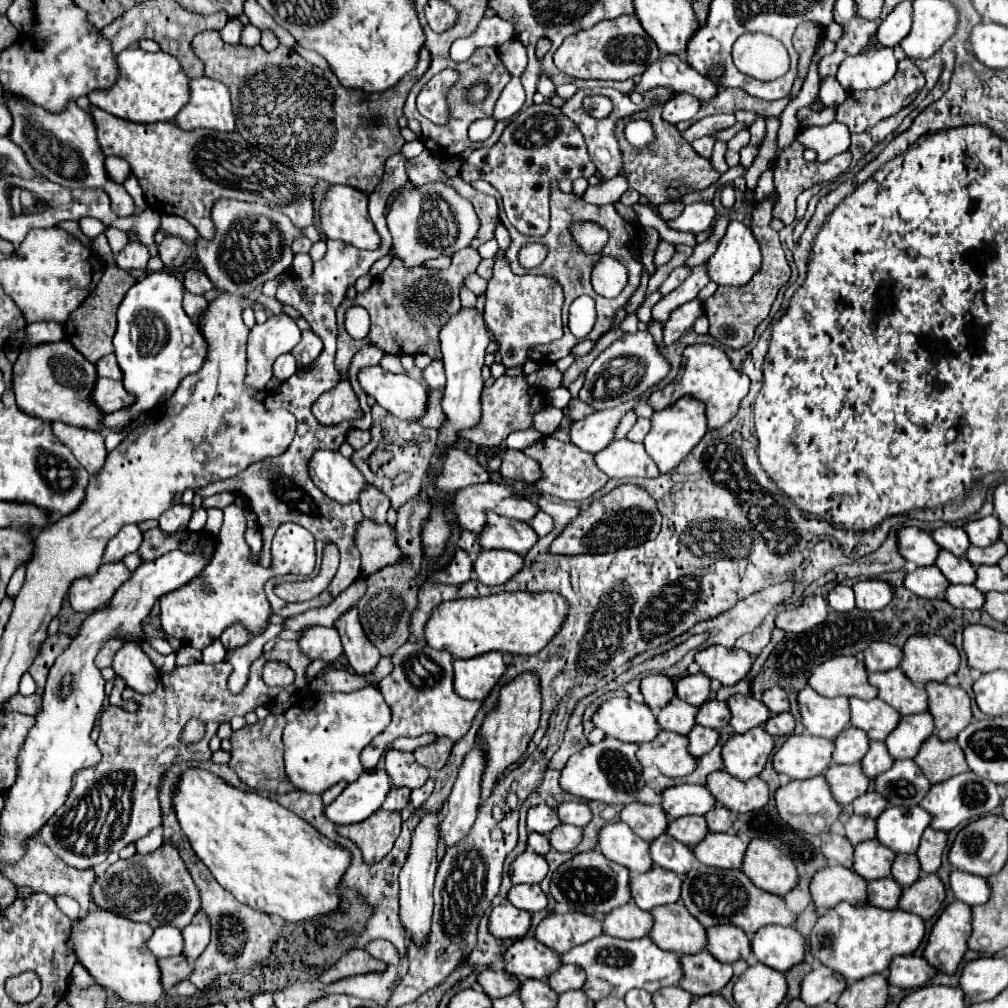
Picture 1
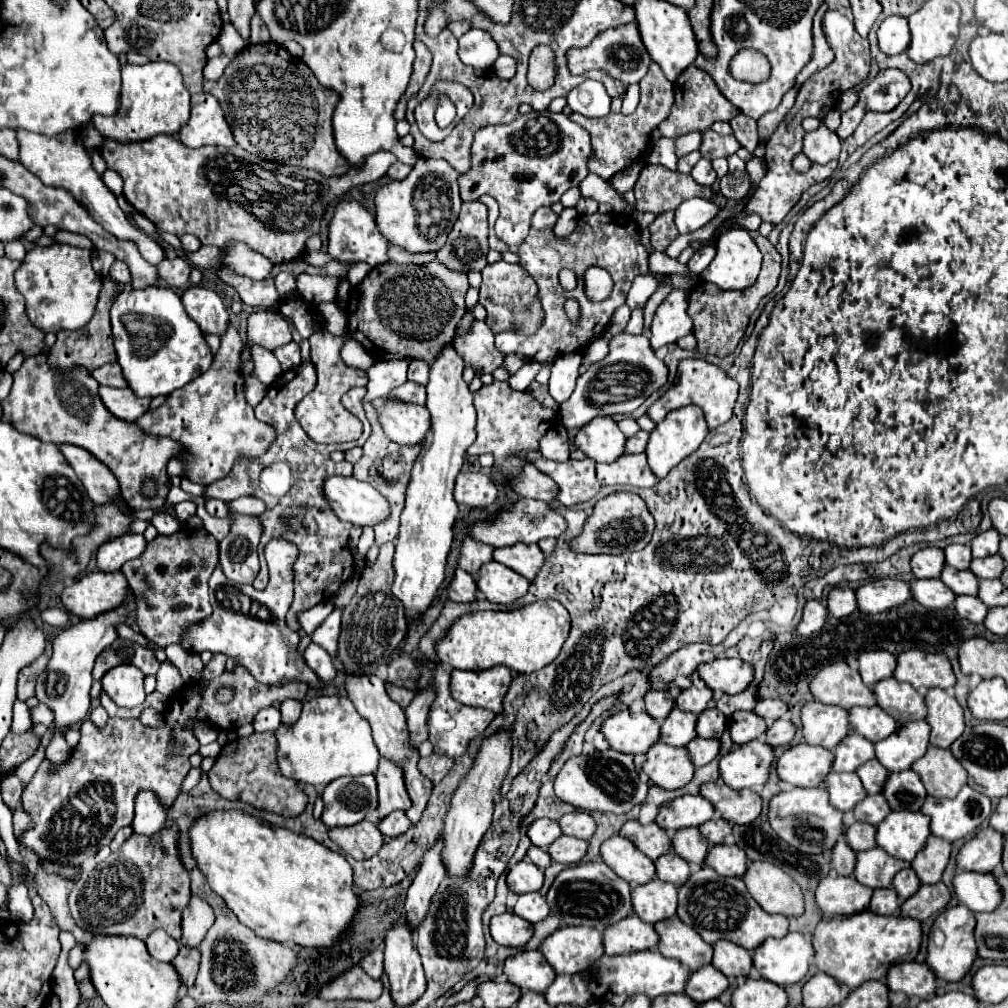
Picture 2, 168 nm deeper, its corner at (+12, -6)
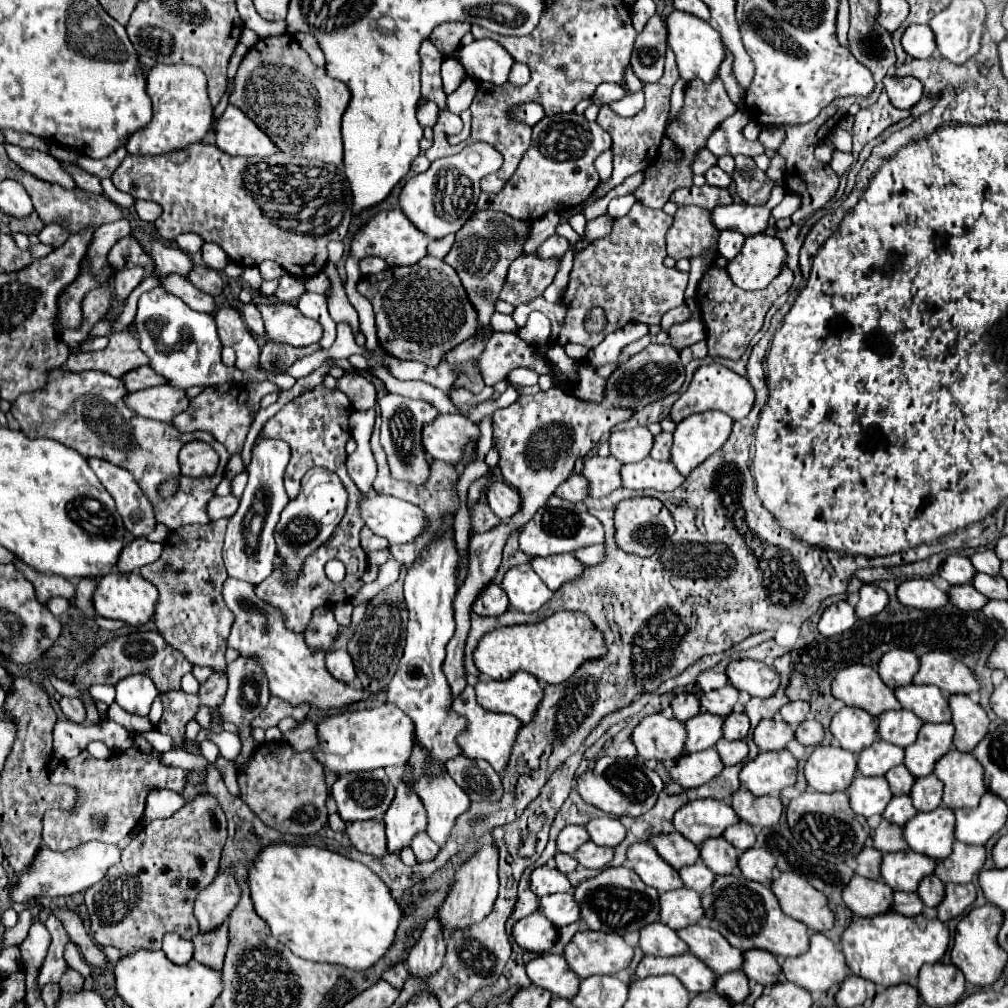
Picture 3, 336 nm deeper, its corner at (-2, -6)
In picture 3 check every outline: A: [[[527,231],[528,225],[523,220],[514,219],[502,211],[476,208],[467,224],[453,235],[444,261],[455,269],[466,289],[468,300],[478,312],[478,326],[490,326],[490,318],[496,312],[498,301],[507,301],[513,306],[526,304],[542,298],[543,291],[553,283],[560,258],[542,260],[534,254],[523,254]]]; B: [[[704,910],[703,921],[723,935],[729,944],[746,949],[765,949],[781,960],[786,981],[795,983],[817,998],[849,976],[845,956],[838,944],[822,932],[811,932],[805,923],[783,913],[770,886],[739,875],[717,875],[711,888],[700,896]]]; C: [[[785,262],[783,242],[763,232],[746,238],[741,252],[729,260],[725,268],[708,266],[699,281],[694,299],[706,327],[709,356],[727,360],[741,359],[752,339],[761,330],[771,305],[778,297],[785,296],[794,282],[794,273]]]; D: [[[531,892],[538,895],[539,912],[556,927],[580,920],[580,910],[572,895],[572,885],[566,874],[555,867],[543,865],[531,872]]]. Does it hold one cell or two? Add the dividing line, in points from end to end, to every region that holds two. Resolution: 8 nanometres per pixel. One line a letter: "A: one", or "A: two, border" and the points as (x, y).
A: two, border (522, 254), (515, 258), (508, 266), (504, 281), (498, 292), (500, 300)
B: two, border (810, 933), (808, 936), (808, 948), (804, 952), (780, 959)
C: two, border (784, 262), (780, 271), (767, 286), (753, 291), (738, 286), (728, 276), (725, 268)
D: two, border (571, 891), (549, 893), (539, 898)

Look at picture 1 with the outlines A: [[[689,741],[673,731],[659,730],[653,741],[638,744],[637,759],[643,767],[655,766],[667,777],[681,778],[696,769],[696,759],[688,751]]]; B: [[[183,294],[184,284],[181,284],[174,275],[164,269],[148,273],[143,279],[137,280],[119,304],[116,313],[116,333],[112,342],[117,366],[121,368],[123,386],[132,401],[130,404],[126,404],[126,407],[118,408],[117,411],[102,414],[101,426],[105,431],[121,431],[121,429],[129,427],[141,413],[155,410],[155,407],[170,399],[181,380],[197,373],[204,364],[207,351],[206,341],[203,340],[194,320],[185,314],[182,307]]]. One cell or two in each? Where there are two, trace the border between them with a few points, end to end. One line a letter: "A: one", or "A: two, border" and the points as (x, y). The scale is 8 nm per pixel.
A: one
B: one

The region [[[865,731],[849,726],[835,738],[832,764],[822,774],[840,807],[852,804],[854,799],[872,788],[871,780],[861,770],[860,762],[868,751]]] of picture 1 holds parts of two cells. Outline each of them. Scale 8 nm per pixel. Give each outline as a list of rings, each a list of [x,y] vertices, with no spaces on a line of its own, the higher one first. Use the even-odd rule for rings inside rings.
[[[849,726],[835,738],[835,750],[832,753],[832,763],[857,764],[861,762],[868,751],[868,739],[865,731]]]
[[[832,763],[822,776],[829,784],[829,789],[840,807],[852,804],[854,799],[872,788],[871,780],[861,770],[860,763]]]

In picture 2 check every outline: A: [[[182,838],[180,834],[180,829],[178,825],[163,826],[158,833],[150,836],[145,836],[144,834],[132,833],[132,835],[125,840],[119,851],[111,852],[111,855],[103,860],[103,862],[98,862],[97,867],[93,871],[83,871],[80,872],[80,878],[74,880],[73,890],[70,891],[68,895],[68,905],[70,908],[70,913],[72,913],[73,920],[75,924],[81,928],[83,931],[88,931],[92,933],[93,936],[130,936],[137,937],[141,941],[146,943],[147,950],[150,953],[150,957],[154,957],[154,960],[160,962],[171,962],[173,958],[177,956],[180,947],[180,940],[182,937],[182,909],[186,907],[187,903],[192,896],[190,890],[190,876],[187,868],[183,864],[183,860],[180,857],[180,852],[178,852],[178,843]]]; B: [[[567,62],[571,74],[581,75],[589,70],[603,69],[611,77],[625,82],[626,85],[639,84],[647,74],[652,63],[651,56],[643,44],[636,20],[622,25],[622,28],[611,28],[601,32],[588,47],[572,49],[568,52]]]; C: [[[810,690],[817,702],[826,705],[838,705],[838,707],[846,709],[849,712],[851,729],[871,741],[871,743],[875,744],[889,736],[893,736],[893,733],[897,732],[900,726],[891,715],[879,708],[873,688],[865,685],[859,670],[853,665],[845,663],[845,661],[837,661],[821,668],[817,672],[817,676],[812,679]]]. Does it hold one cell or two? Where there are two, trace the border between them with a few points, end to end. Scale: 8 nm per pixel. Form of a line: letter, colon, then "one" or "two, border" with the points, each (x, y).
A: two, border (145, 941), (155, 929), (162, 928), (174, 940), (179, 942)
B: one
C: two, border (876, 705), (853, 706), (849, 711)

